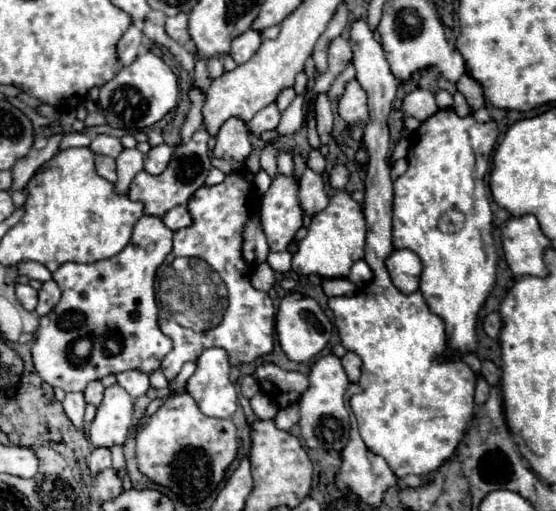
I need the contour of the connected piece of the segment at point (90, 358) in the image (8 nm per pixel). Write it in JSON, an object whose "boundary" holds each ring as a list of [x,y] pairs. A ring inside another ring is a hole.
{"boundary":[[[144,215],[134,225],[130,243],[118,255],[96,263],[66,263],[54,273],[62,289],[60,303],[40,319],[32,343],[36,373],[52,387],[64,391],[84,391],[94,379],[110,373],[140,369],[152,373],[160,369],[172,341],[158,329],[158,305],[154,297],[154,277],[160,263],[172,251],[172,231],[164,229],[160,217]]]}

